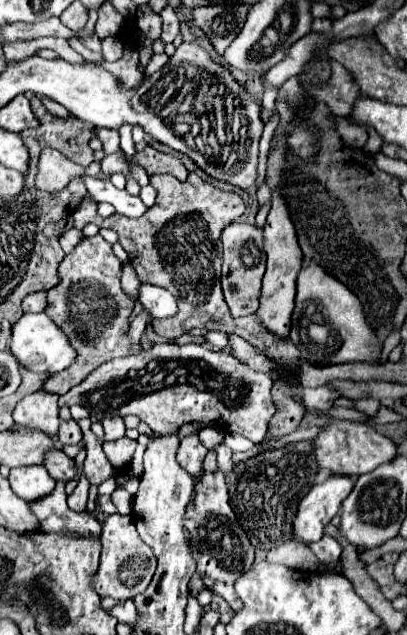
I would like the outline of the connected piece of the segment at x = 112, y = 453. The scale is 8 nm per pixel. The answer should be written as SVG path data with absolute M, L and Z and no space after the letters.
M124 436L124 438L114 440L114 442L104 442L102 448L104 448L104 454L106 454L108 462L112 464L112 468L122 472L132 462L132 456L136 450L136 440L130 440Z

